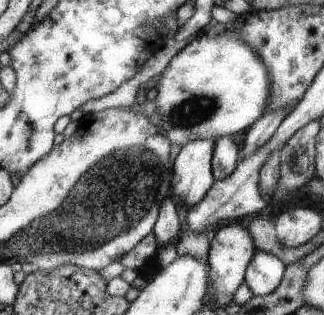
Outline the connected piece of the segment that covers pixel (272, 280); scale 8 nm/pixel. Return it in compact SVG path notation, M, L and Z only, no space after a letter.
M256 249L254 258L246 270L246 282L254 296L270 295L278 290L285 277L286 266L272 253Z

